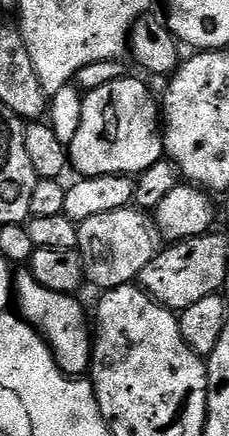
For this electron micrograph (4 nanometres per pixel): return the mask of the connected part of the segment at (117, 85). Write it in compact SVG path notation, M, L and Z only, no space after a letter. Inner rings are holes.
M126 76L88 91L81 104L79 132L75 132L75 140L68 143L68 148L72 169L86 178L108 174L136 176L162 161L163 126L160 121L153 122L153 98L148 88L139 79Z

